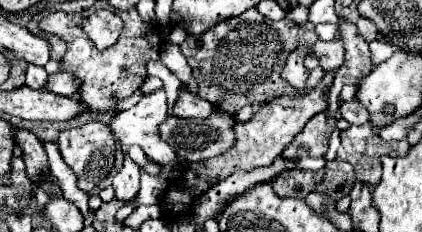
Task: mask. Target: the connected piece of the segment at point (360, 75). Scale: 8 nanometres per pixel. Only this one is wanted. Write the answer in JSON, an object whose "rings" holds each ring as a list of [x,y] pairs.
{"rings":[[[338,17],[338,27],[340,27],[340,37],[342,43],[346,47],[346,61],[344,65],[335,73],[334,82],[329,95],[329,107],[327,113],[330,117],[334,117],[338,111],[338,95],[342,87],[348,83],[358,85],[370,71],[372,71],[372,63],[370,63],[370,49],[368,43],[360,37],[356,25],[352,25],[350,21]]]}

